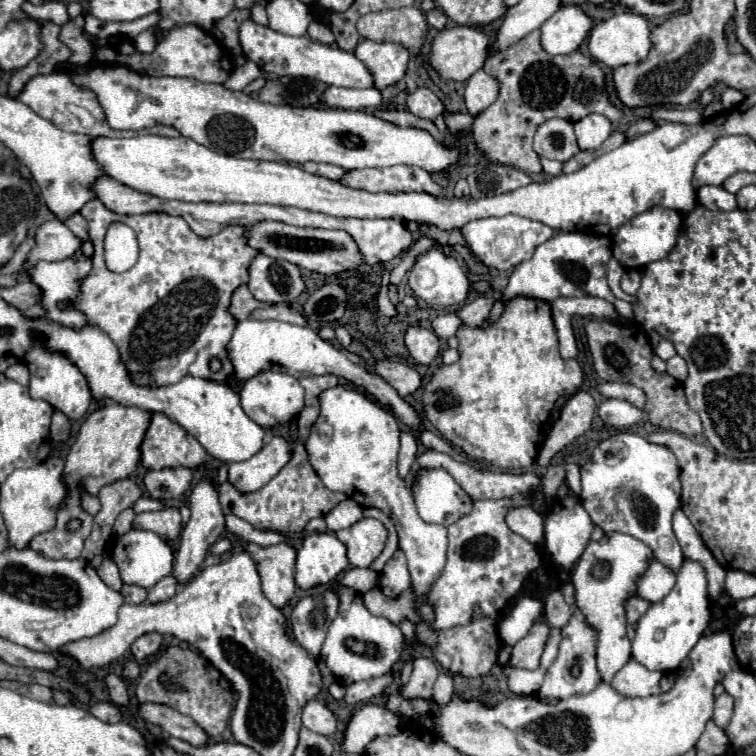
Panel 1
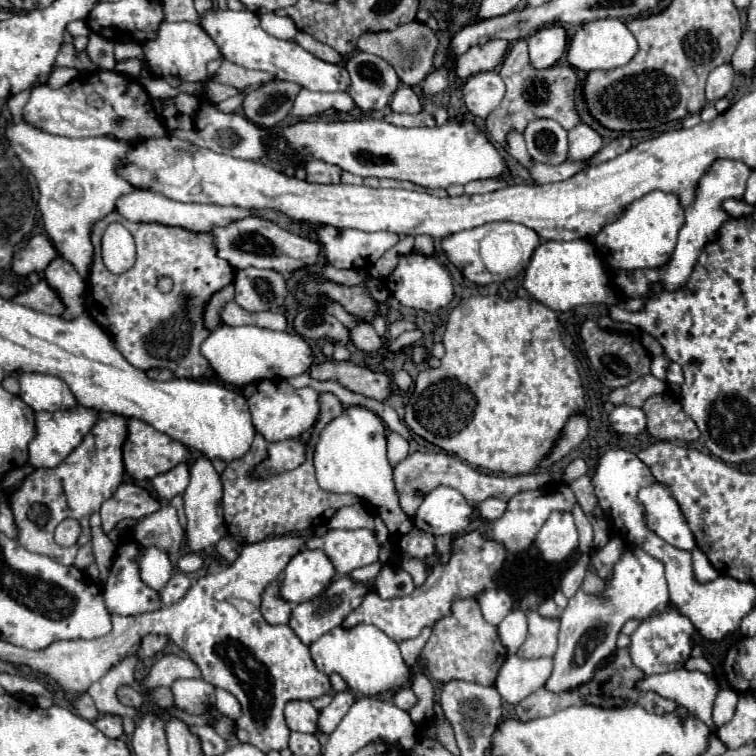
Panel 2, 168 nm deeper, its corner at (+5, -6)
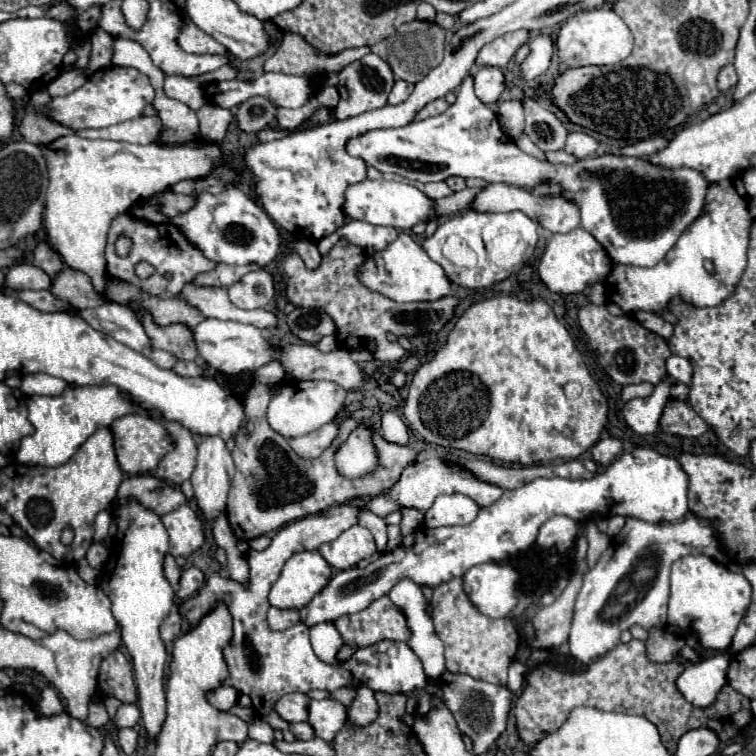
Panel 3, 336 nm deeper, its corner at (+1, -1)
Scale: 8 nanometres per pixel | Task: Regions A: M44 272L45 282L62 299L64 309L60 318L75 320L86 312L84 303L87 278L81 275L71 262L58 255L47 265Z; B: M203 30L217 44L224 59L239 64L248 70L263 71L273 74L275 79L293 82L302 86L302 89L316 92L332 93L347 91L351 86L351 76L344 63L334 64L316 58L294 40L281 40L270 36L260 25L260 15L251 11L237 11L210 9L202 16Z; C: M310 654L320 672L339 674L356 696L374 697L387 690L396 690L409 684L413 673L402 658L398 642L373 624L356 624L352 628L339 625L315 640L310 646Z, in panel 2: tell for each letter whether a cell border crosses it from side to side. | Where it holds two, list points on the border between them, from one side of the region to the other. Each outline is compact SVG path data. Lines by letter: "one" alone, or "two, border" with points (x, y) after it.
A: one
B: one
C: one

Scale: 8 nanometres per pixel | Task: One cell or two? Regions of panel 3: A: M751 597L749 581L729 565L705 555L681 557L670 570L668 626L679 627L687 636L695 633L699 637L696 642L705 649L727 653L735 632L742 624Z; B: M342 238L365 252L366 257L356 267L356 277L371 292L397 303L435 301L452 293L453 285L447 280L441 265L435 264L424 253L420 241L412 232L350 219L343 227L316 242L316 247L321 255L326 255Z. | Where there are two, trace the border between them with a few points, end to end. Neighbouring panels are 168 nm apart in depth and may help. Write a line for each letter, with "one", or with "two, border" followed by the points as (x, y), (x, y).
A: one
B: two, border (400, 230), (397, 236), (383, 248), (366, 254)

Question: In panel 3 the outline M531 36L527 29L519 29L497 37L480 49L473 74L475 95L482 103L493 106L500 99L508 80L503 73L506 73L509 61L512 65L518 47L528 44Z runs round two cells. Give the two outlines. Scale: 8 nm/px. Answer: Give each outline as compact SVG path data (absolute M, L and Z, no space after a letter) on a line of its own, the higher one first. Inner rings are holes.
M519 29L510 33L505 33L484 45L477 54L475 67L492 66L507 70L507 65L512 65L514 55L518 47L528 44L532 34L527 29Z
M480 66L473 71L475 95L485 105L493 106L506 89L508 77L503 77L505 69L492 66Z

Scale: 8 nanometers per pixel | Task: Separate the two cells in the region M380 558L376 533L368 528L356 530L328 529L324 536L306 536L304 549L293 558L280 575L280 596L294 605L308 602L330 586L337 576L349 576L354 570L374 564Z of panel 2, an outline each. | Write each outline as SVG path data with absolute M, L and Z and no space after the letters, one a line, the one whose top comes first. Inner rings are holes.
M368 528L328 529L324 536L306 536L304 549L323 550L333 562L337 576L349 576L354 570L374 564L380 558L376 533Z
M302 549L280 575L280 596L294 605L308 602L337 578L333 562L323 550Z

